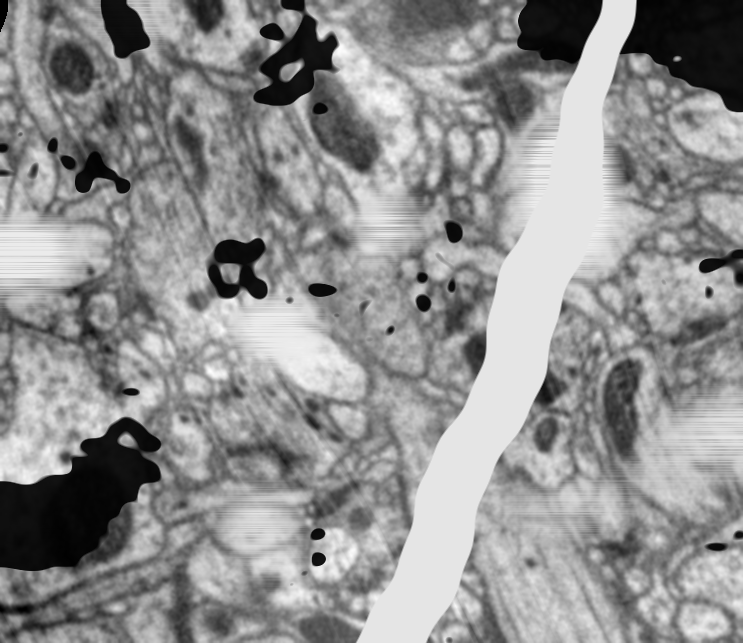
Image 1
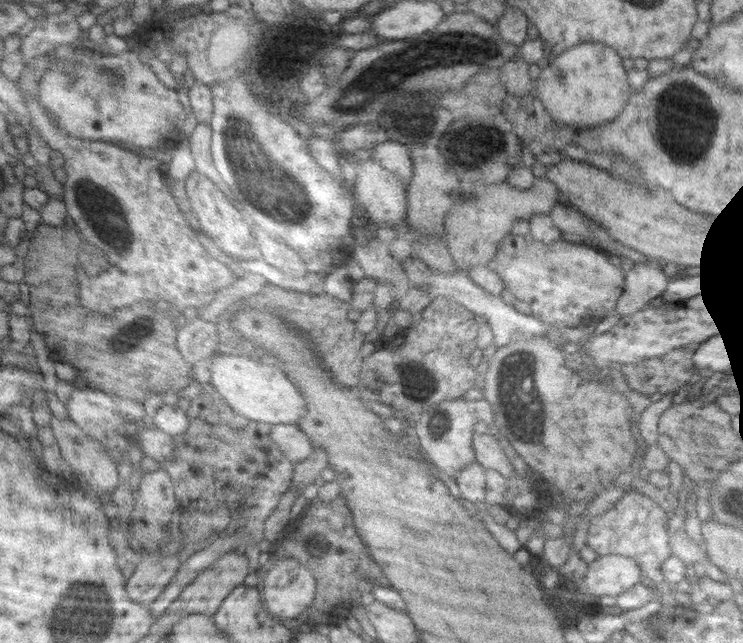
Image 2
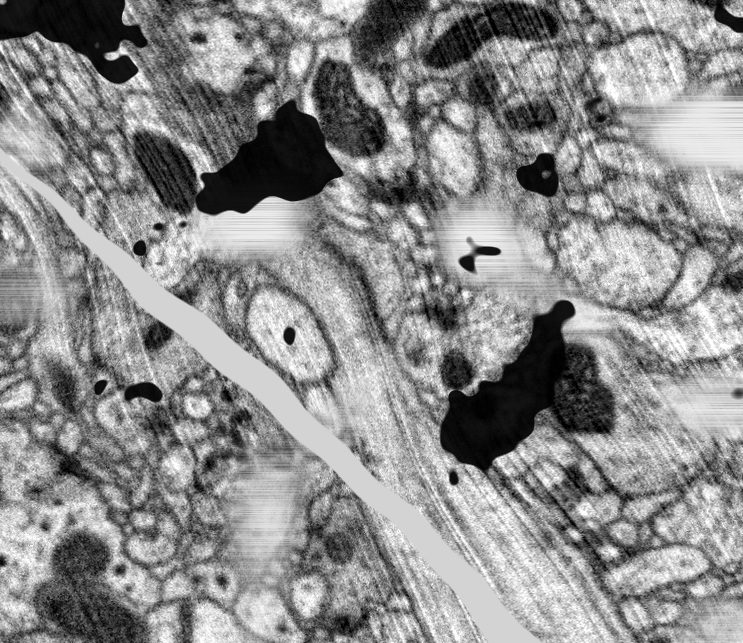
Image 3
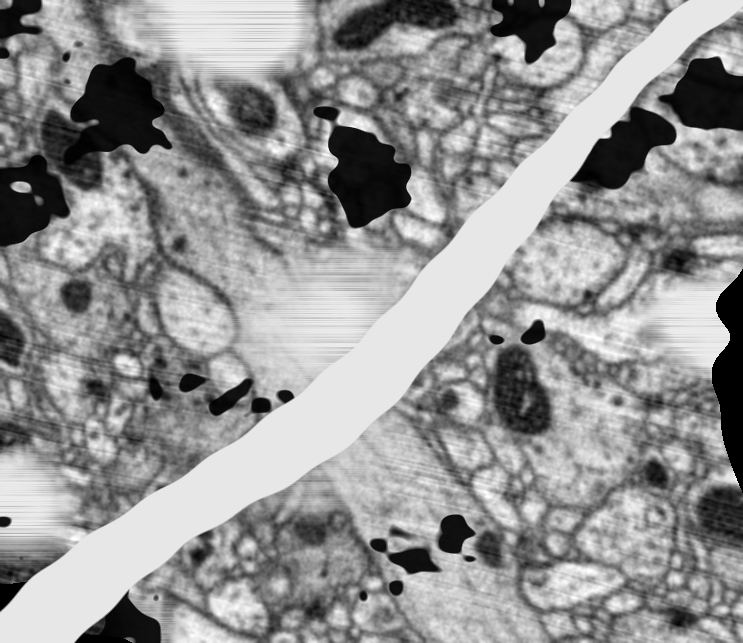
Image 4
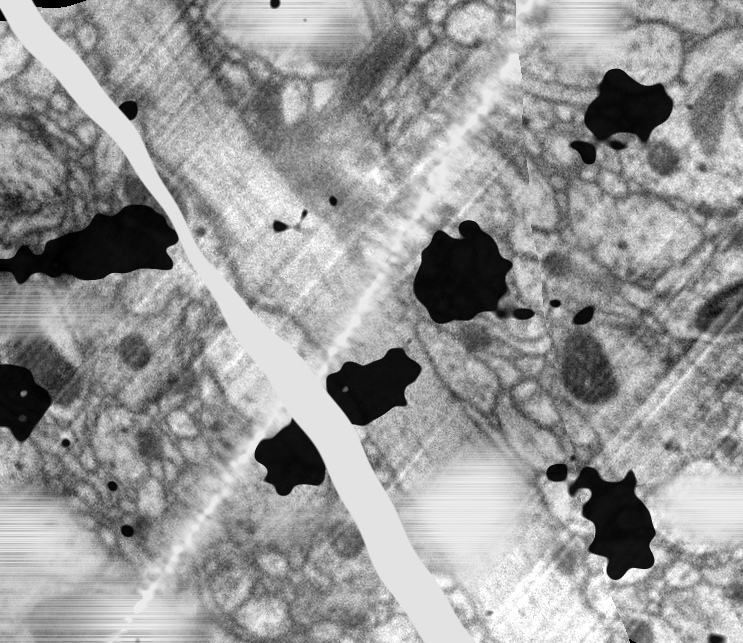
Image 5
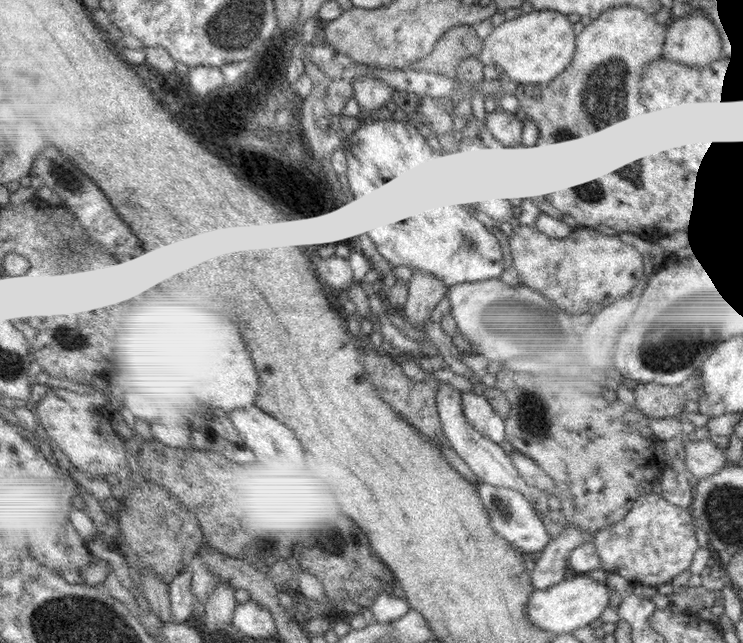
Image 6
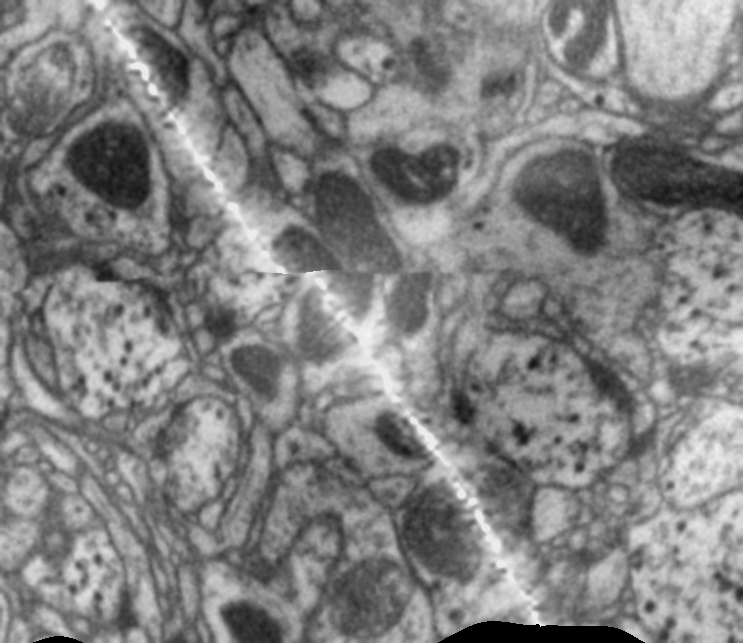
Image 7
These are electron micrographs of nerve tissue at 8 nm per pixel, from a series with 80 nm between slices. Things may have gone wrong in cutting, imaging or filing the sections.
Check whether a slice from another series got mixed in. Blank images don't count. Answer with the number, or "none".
7

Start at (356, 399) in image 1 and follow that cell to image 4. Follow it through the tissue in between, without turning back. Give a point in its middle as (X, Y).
(189, 312)

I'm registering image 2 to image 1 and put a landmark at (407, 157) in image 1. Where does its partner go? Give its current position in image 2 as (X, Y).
(327, 205)

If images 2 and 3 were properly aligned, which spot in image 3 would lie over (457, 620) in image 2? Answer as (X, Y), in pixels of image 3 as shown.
(466, 621)

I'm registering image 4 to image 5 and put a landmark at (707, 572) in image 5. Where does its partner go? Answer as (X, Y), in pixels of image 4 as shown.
(644, 597)

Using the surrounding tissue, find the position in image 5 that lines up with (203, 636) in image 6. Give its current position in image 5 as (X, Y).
(210, 631)

